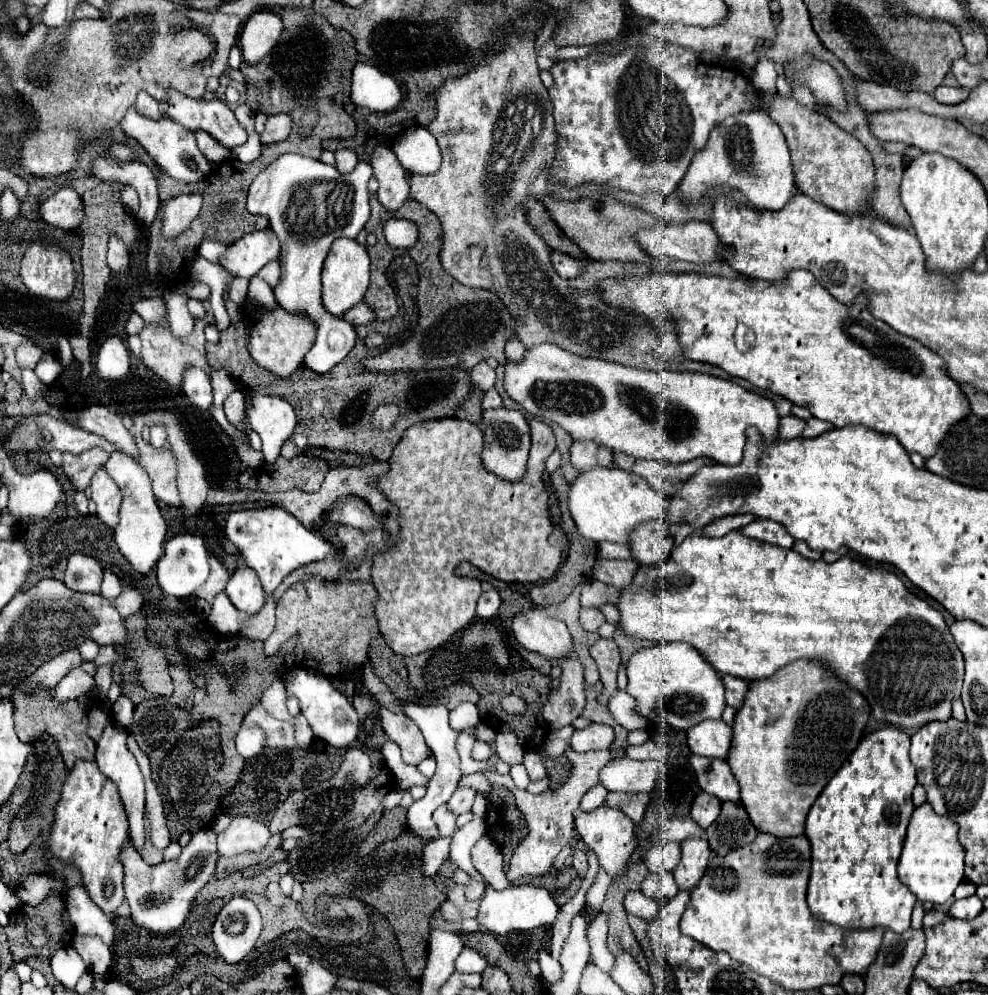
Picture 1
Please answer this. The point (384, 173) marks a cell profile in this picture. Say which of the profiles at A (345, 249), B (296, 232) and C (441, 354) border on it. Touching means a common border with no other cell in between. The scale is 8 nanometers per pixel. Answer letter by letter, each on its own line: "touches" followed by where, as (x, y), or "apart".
A: apart
B: touches (372, 167)
C: touches (386, 208)

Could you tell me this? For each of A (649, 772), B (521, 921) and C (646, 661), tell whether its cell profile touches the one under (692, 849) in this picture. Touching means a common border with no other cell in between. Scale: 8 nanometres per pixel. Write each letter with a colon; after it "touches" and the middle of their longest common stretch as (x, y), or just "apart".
A: apart
B: apart
C: apart

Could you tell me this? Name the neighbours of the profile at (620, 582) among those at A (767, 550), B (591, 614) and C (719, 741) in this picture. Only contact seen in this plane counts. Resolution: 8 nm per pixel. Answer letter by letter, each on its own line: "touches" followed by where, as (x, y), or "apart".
A: touches (632, 580)
B: apart
C: apart

